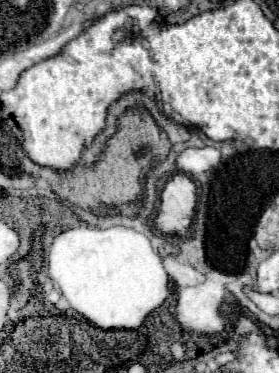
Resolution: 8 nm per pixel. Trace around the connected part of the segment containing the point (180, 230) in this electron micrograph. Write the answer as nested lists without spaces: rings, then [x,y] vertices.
[[[174,175],[162,191],[162,207],[156,229],[186,237],[192,227],[196,207],[196,185],[188,175]]]

